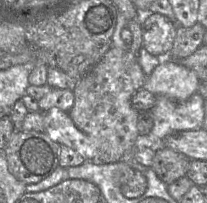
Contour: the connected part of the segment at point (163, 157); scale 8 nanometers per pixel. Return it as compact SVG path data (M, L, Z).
M157 147L151 168L166 184L187 175L191 159L167 147Z

